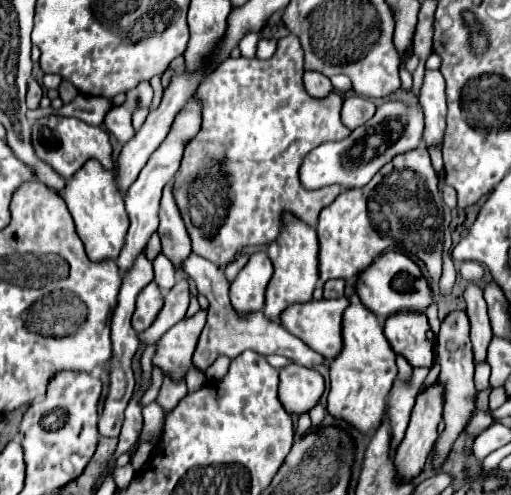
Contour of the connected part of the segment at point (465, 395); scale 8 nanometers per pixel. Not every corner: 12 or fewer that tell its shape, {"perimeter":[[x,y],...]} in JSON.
{"perimeter":[[466,311],[444,317],[438,335],[446,429],[440,467],[474,411],[474,357]]}

